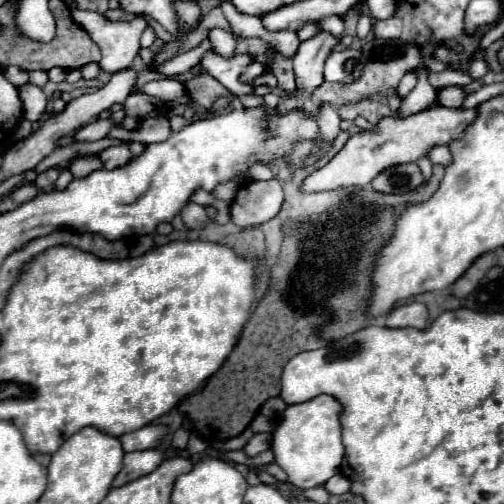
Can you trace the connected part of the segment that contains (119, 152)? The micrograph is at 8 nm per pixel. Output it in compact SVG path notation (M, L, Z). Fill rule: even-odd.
M127 144L109 146L109 148L105 148L105 150L99 152L99 160L103 162L103 166L105 166L107 170L113 170L113 168L119 168L119 166L127 164L131 158L133 158L133 154L129 152Z

